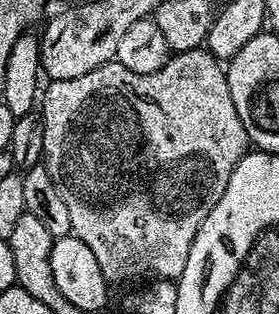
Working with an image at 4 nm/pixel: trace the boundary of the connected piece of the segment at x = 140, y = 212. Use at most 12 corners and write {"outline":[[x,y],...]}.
{"outline":[[206,48],[41,93],[109,283],[177,279],[249,152]]}

